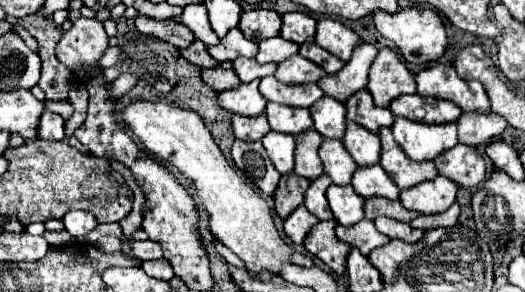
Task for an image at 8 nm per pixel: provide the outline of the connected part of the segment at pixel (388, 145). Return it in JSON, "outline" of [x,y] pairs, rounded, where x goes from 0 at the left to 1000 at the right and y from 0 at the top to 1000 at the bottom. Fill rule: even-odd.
{"outline":[[[730,438],[722,466],[726,466],[726,555],[722,562],[760,644],[768,651],[787,644],[802,630],[806,616],[821,616],[832,603],[832,575],[821,548],[790,555],[775,541],[764,500],[749,479],[749,459],[741,438]]]}

